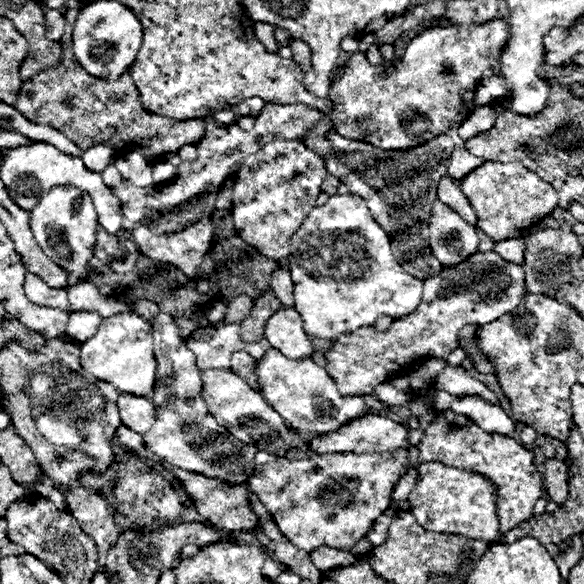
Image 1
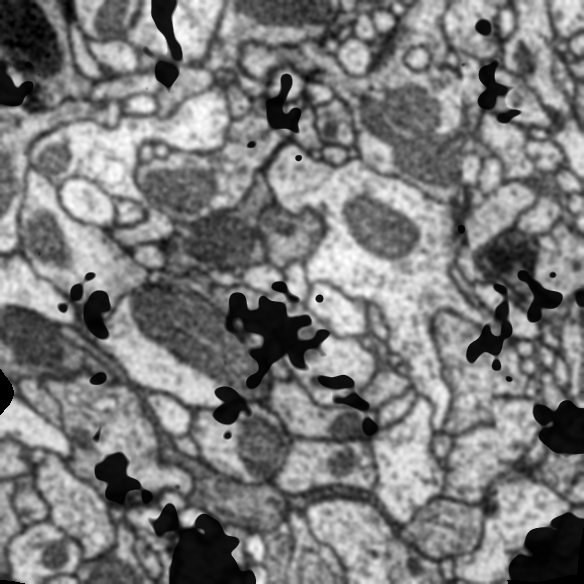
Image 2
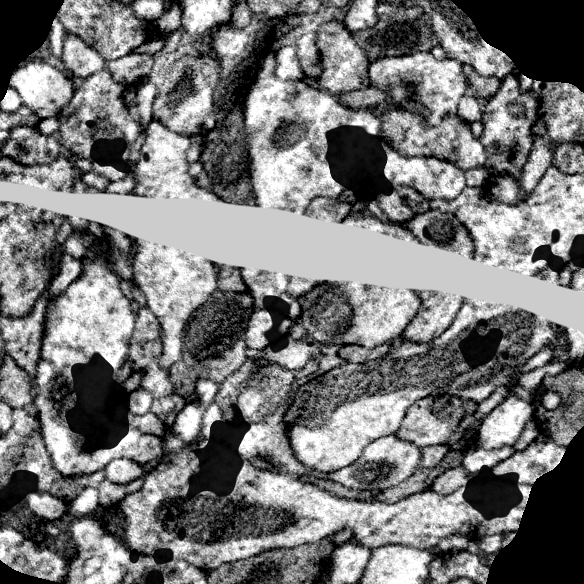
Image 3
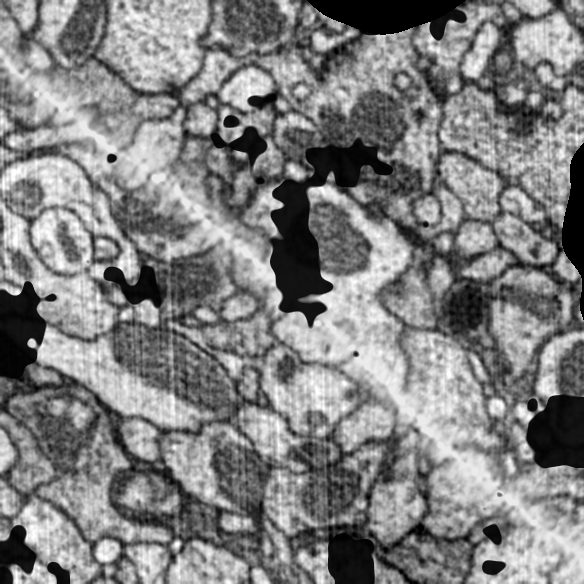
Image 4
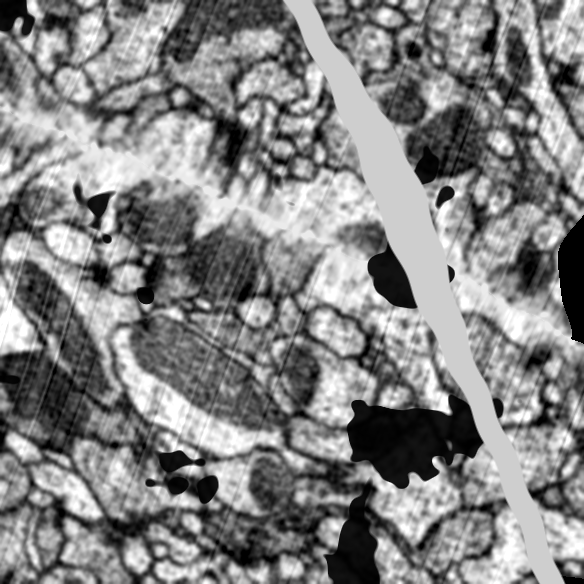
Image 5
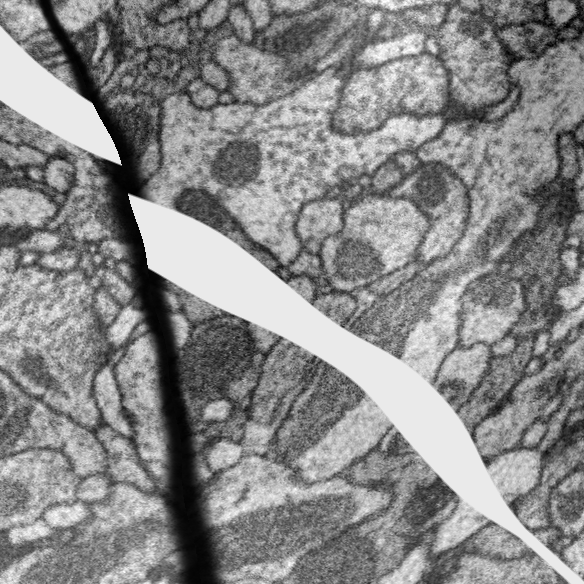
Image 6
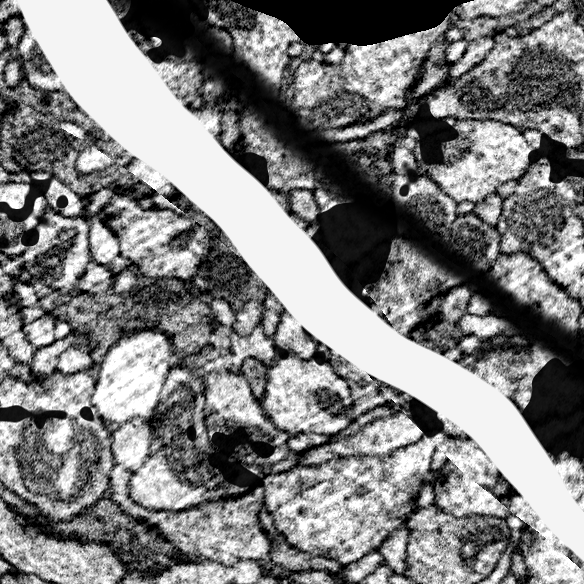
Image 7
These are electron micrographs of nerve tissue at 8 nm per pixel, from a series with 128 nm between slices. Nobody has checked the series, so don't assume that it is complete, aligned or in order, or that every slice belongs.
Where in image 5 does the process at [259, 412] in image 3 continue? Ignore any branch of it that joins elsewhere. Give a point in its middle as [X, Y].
[227, 328]

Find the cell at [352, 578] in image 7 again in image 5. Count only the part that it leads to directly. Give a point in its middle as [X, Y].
[468, 534]

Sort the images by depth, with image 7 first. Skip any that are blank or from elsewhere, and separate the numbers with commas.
7, 1, 4, 2, 5, 6, 3

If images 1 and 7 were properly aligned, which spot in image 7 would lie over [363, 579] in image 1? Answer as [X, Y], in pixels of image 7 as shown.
[400, 581]

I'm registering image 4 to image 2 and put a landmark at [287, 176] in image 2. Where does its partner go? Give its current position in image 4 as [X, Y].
[252, 196]

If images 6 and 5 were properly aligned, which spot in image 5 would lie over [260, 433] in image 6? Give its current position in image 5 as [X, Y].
[165, 318]

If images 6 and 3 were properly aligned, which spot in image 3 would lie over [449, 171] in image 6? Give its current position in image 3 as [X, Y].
[453, 237]

